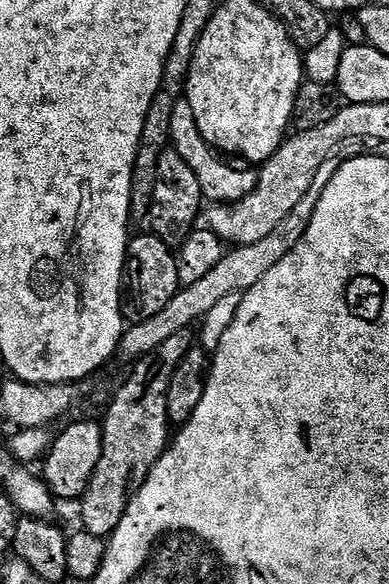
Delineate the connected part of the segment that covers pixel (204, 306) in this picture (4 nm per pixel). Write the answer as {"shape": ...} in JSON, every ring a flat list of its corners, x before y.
{"shape":[[334,157,327,158,325,164,321,164,321,168,317,170,317,176,313,179,313,185,309,188,309,192,305,192,305,200,301,200,301,204,297,204,297,208,293,208,293,212,289,212,289,216,281,220,281,224,277,224,275,231,265,236,265,240,257,240,257,244,245,244,228,249,224,253,221,264,211,269,209,276,197,280,197,284,180,288,173,296,173,300,165,304,163,311,157,312,157,316,128,325,124,329,122,340,119,341,118,357,131,358,130,360,144,358,149,352,161,348,161,344,165,344,169,336,190,331,192,329,190,326,194,322,199,322,206,314,213,313,226,298,234,299,242,295,244,290,253,288,253,284,261,284,261,279,276,264,281,264,281,260,285,260,285,256,301,240,301,236,305,236,307,222,313,220,313,212,317,212,317,200,321,200,321,192,325,192,325,188,333,180,336,165]]}

